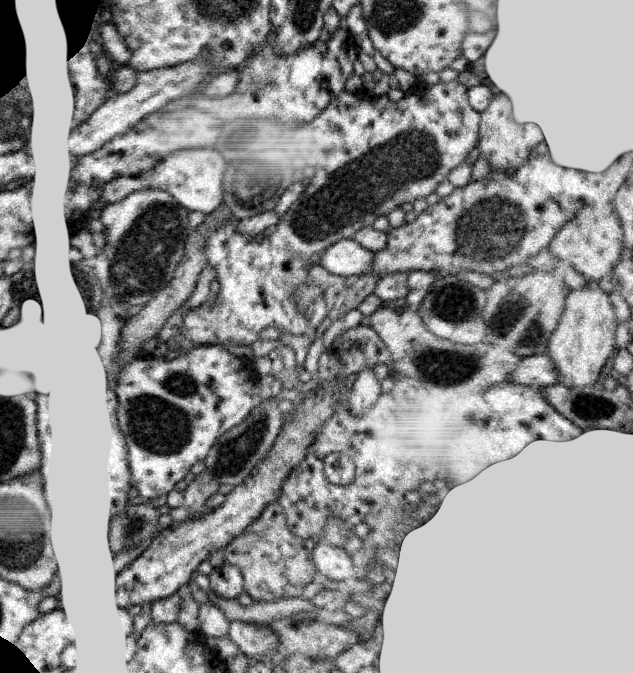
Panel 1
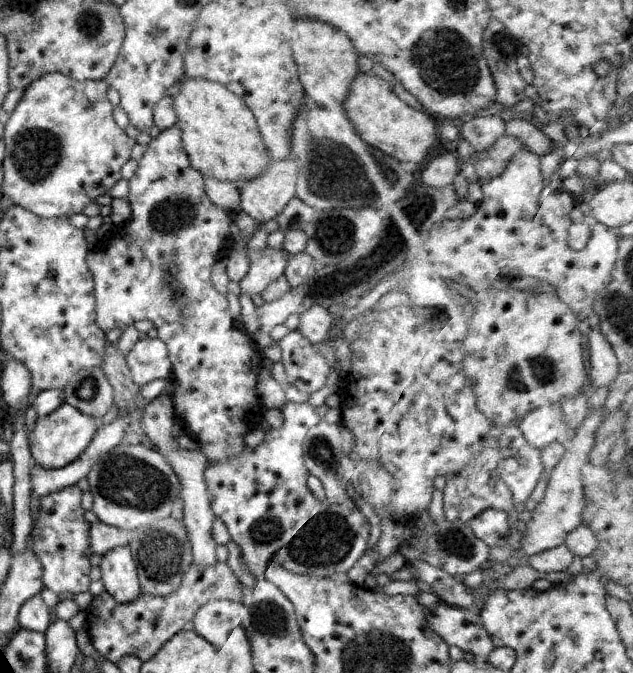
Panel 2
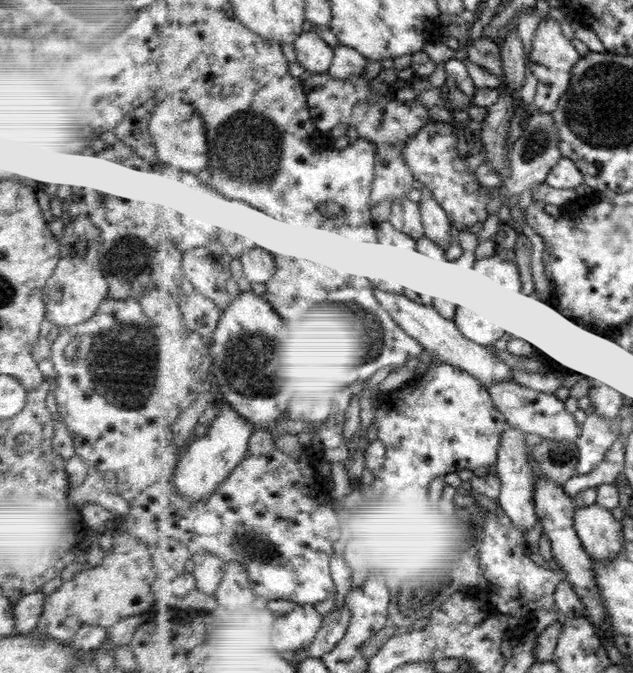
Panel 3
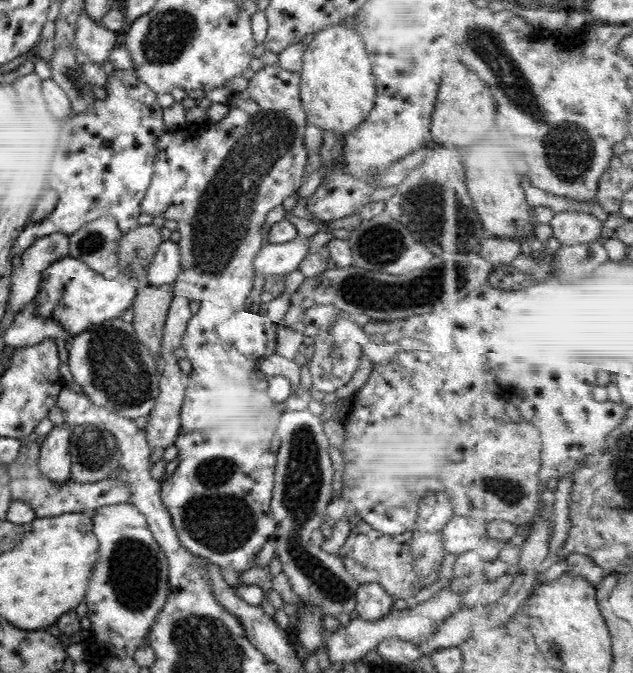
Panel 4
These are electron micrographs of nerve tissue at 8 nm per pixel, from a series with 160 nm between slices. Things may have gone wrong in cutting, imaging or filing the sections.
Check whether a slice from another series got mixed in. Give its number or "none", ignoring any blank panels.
none

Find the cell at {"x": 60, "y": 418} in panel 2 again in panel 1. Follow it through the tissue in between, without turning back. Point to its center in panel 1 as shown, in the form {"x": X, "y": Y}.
{"x": 193, "y": 175}

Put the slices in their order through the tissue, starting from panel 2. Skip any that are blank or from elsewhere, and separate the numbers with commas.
2, 4, 1, 3

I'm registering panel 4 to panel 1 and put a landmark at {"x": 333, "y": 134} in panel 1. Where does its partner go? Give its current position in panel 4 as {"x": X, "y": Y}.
{"x": 177, "y": 177}

